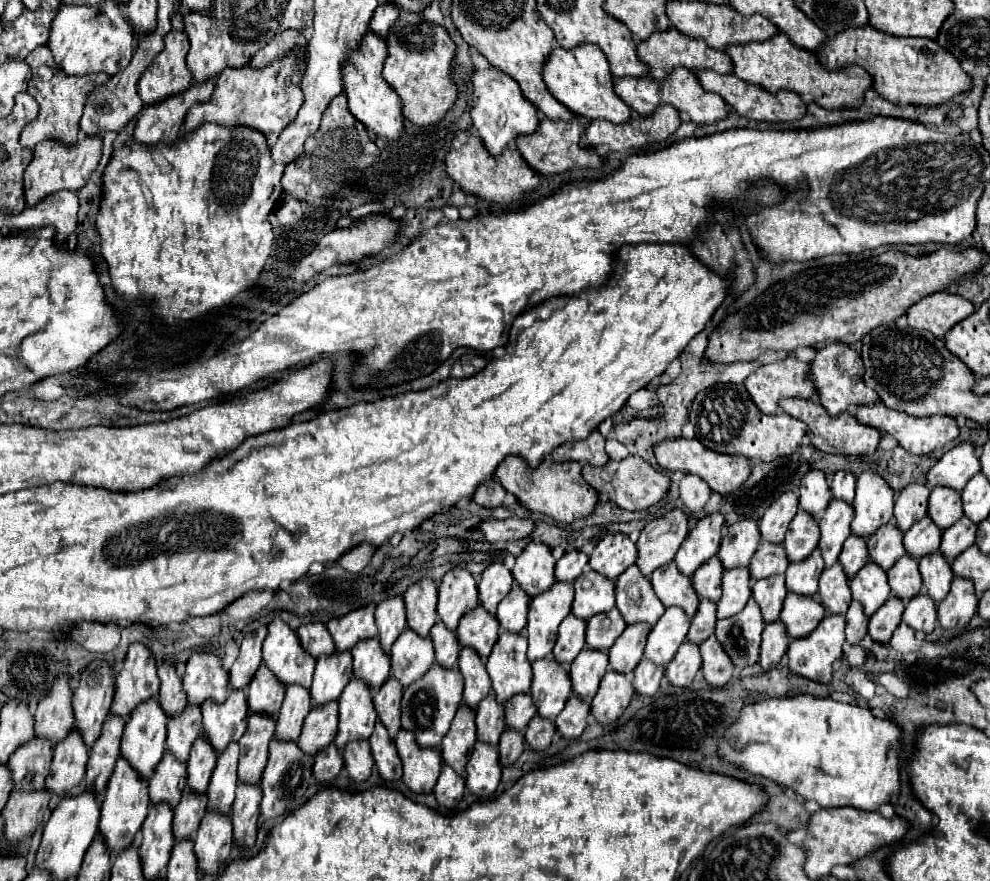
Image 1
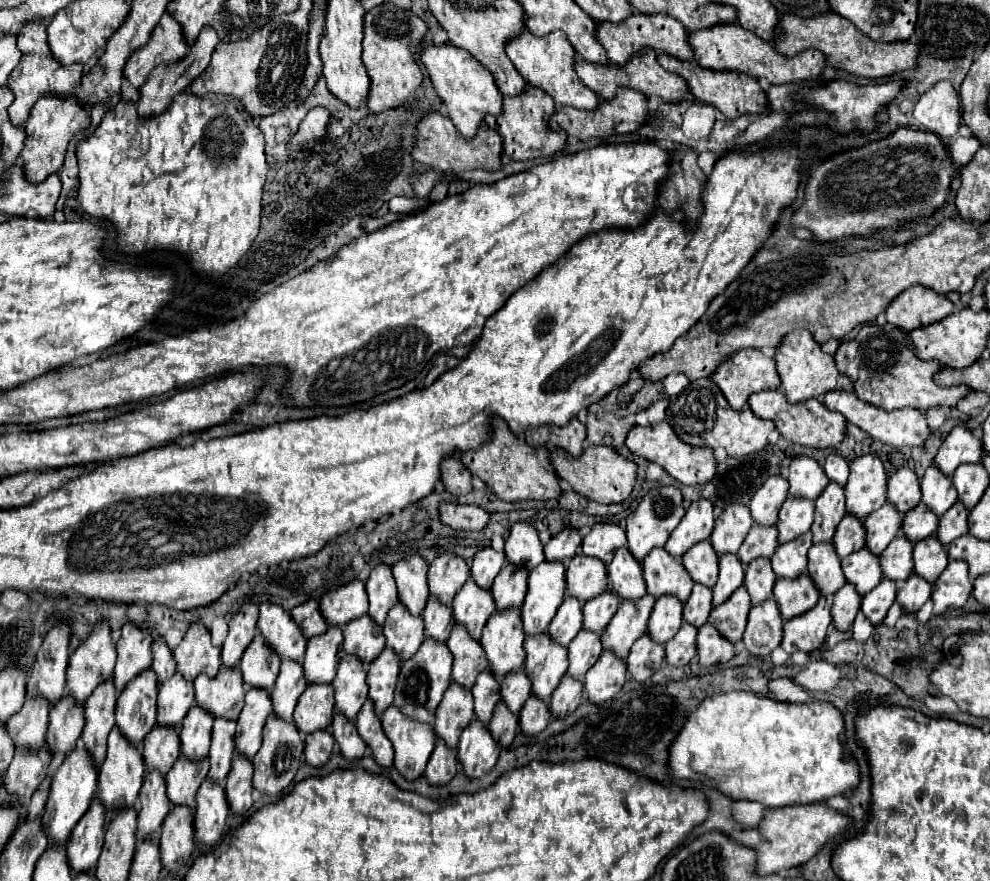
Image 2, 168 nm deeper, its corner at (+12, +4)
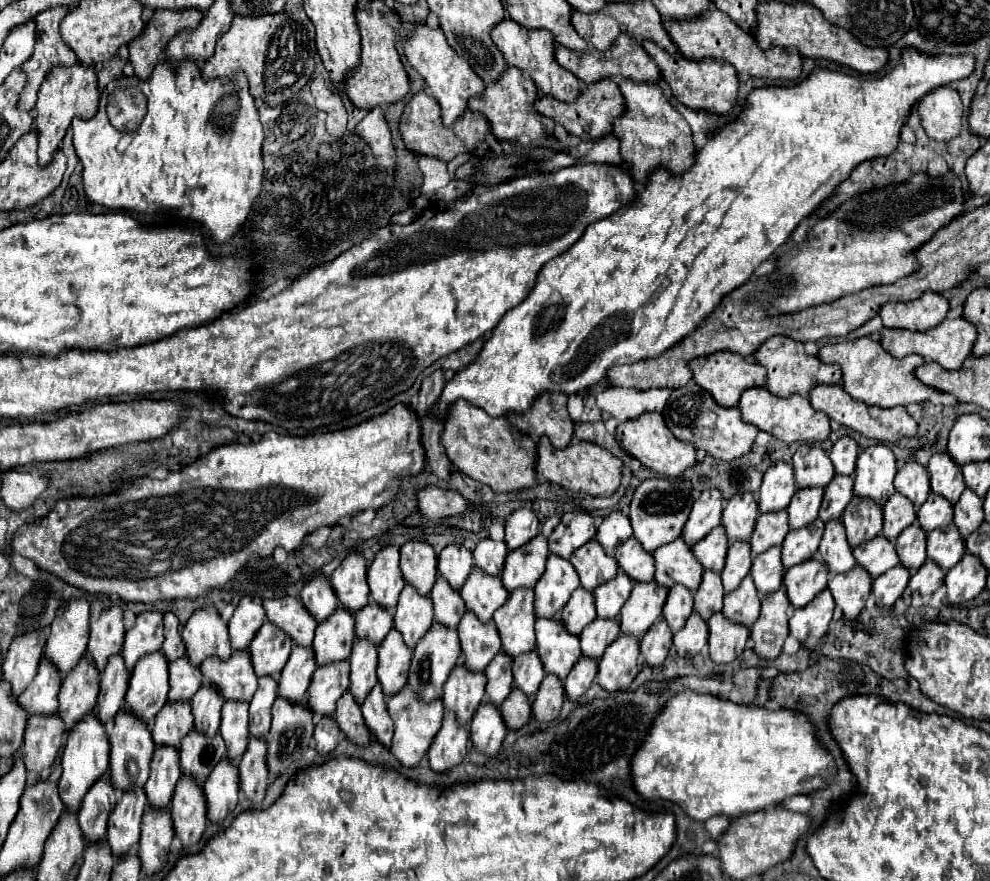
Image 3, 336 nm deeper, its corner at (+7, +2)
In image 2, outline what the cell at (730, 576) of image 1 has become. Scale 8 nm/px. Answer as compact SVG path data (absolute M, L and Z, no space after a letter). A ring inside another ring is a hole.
M726 554L720 558L720 576L716 586L712 588L712 606L726 602L736 588L740 588L744 582L744 568L736 554Z

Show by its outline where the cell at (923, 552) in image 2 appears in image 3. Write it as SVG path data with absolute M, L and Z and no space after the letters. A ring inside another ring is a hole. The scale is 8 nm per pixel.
M949 524L927 534L927 556L937 562L943 570L953 568L965 554L965 540L955 530L955 524Z

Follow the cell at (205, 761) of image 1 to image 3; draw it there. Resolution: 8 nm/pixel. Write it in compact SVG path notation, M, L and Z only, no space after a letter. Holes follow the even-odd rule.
M203 684L195 698L191 698L191 708L195 716L195 728L207 736L215 736L219 732L219 720L221 720L221 706L225 698L215 690L215 686Z

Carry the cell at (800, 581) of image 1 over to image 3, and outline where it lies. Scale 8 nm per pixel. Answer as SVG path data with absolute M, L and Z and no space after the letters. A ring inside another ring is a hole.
M817 518L811 526L803 526L803 530L791 530L783 540L783 566L791 568L799 562L813 558L819 548L819 540L823 536L823 522Z

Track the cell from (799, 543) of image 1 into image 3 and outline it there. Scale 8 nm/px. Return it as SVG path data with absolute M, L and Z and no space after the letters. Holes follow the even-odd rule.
M819 488L797 490L793 494L791 504L787 506L791 530L797 530L797 528L803 528L803 526L811 524L819 514L821 500L823 500L823 490L819 490Z

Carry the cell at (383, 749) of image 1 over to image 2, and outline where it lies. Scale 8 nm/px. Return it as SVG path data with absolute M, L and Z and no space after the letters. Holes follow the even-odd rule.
M366 700L366 704L362 706L362 710L358 712L356 728L358 728L358 734L362 736L362 740L372 750L374 760L382 768L390 768L392 766L394 750L392 750L392 744L390 744L390 740L386 738L382 726L380 726L380 716L374 712L372 700Z

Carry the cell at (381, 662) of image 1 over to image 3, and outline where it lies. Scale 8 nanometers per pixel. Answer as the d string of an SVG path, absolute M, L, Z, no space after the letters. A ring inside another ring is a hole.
M369 602L363 610L359 610L359 614L355 614L355 622L357 638L369 638L379 644L393 628L393 614L391 610L383 610L383 606Z

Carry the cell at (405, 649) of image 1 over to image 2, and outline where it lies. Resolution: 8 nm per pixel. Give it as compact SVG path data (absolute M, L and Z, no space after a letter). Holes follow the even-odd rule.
M400 602L390 610L384 624L386 646L396 652L404 662L414 656L424 642L424 622L420 616L412 616Z

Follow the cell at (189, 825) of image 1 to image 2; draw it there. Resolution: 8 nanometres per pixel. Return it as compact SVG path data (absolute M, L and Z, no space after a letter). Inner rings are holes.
M180 756L166 774L166 794L174 806L196 808L196 792L208 774L208 760L190 762Z

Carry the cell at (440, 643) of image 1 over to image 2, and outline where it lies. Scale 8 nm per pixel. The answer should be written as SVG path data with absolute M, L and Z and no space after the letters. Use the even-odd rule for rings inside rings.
M430 596L424 612L422 612L422 620L426 626L426 636L438 640L438 642L446 642L452 628L454 628L454 618L452 618L452 608L440 604L436 598Z

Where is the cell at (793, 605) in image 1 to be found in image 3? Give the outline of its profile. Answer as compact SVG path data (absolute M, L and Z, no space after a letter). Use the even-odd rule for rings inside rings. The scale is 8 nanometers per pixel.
M819 556L811 558L811 562L801 562L799 566L791 566L791 570L785 572L785 588L787 596L791 600L793 608L807 606L821 590L827 588L829 574L827 566L819 562Z

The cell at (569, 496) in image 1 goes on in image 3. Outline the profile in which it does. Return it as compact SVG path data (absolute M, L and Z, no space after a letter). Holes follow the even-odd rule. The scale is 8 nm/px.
M455 400L447 410L443 426L441 444L453 466L463 474L491 486L495 492L513 492L537 484L535 442L527 434L515 430L507 418L491 418L481 408L465 400Z

